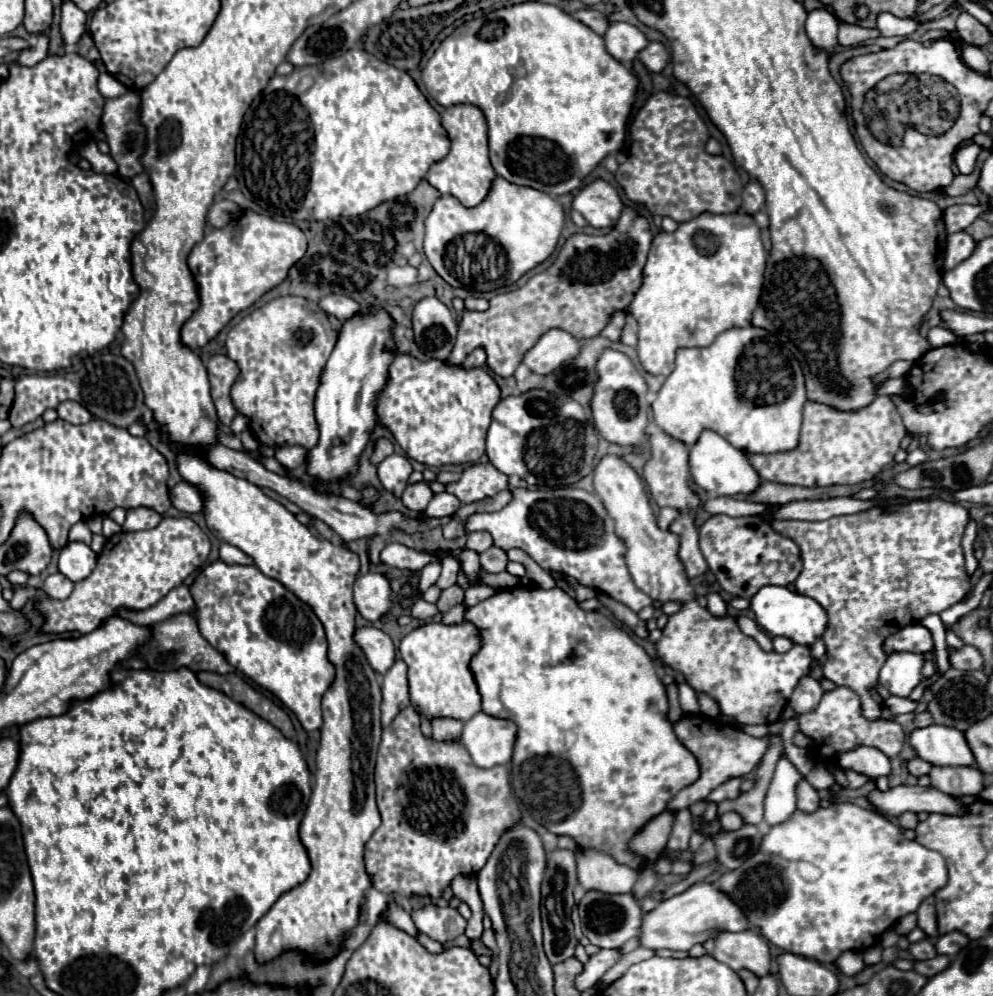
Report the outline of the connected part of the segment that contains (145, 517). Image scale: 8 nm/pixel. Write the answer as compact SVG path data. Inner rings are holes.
M135 508L127 510L127 520L123 524L125 532L135 532L135 530L147 530L155 528L161 522L161 514L157 514L151 508Z

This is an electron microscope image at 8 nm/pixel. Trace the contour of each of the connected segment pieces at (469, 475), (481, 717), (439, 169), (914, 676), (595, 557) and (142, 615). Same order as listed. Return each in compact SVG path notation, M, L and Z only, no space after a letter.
M473 464L461 472L461 478L445 486L449 494L457 496L461 504L471 504L483 498L491 498L509 488L509 478L493 464Z
M477 712L471 720L465 722L461 742L479 768L493 768L497 764L511 762L515 736L515 722Z
M457 104L457 106L449 106L443 112L441 122L449 134L451 150L443 160L435 162L429 168L425 180L433 188L437 188L441 194L455 196L463 206L473 208L487 198L487 194L493 186L493 180L497 178L497 174L489 162L488 129L485 116L473 104Z
M893 652L879 674L879 684L885 686L893 696L907 698L911 690L923 680L921 668L925 664L923 654L915 652Z
M573 486L557 490L515 488L511 492L513 498L503 510L469 516L467 532L487 530L493 536L493 546L505 552L519 548L543 570L571 576L587 588L605 592L633 612L653 604L653 600L633 584L625 562L627 546L615 536L613 520L595 494Z
M179 584L153 608L147 608L147 610L141 610L141 612L119 610L119 614L123 614L125 620L131 620L137 626L151 626L151 624L163 622L169 616L179 614L179 612L189 612L191 614L193 608L195 608L195 604L193 604L193 598L189 594L189 588L185 584Z

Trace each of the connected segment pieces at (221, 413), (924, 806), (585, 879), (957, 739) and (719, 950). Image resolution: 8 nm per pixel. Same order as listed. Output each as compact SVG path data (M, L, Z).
M221 354L211 356L205 366L207 366L207 374L211 382L211 396L217 408L219 422L227 426L239 414L231 398L231 388L239 380L239 366L231 358L221 356Z
M897 786L887 792L875 790L869 796L869 800L889 816L899 816L907 810L939 812L947 816L963 816L963 812L967 812L967 804L963 804L955 796L947 796L937 788L921 788L921 786Z
M579 850L577 878L585 890L597 890L603 894L631 894L637 872L617 864L611 856L597 850Z
M939 724L917 728L911 734L911 746L917 750L919 758L927 760L933 766L975 766L975 756L965 740L965 734L957 728L947 728Z
M755 930L721 932L715 940L713 958L733 970L751 970L759 978L769 974L771 968L769 944Z

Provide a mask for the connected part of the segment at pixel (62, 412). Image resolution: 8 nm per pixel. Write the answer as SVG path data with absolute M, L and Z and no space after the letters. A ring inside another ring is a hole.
M65 400L63 404L59 404L57 414L59 414L59 418L63 418L71 424L85 424L91 420L91 414L79 402L73 402L73 400Z

